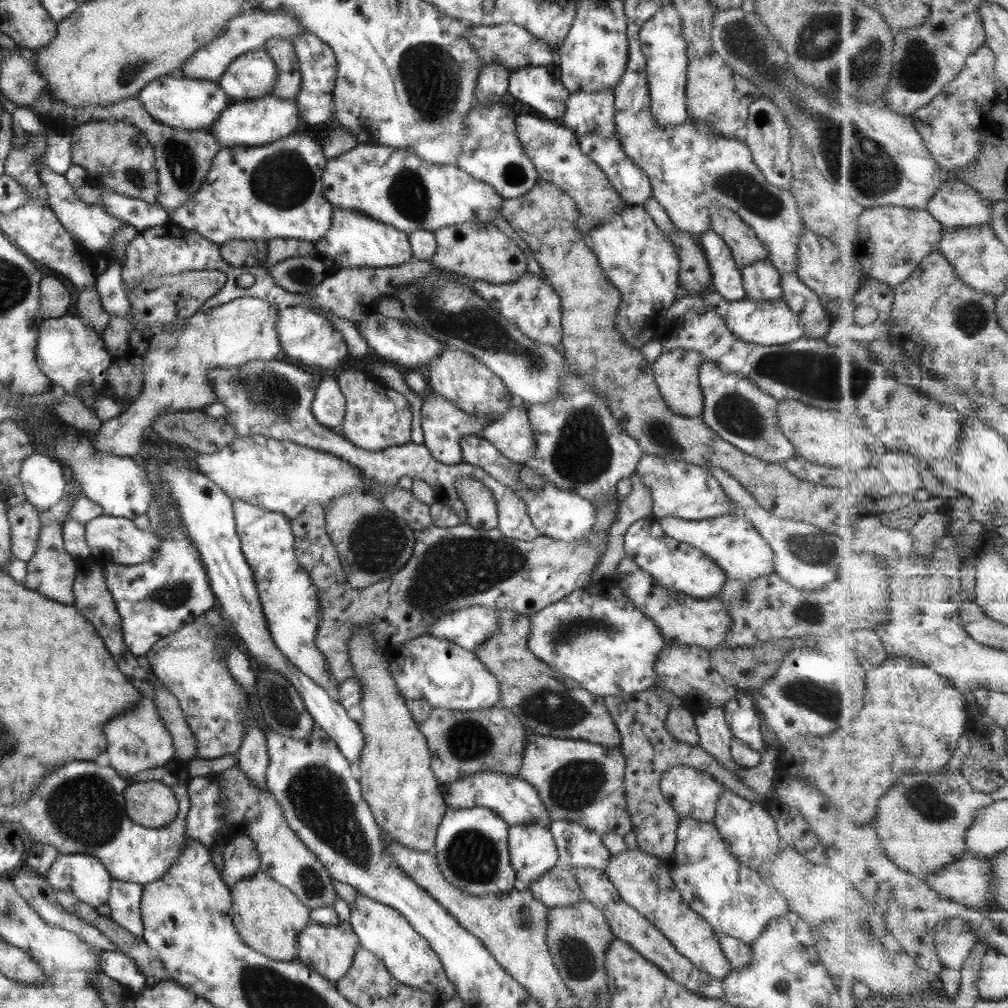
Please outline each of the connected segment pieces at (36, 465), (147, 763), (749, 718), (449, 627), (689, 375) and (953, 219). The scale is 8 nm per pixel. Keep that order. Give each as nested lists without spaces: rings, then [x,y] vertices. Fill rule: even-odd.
[[[34,452],[30,454],[21,465],[19,480],[25,500],[33,505],[39,513],[55,506],[56,502],[64,495],[66,488],[65,478],[61,475],[61,465],[53,457]]]
[[[141,696],[133,707],[127,707],[125,714],[115,716],[111,722],[107,722],[103,732],[107,736],[104,752],[108,754],[109,767],[119,778],[130,780],[148,768],[162,767],[174,756],[170,734],[159,721],[159,715],[149,696]]]
[[[738,691],[724,704],[722,710],[732,738],[736,738],[755,752],[763,750],[763,738],[759,731],[759,722],[762,718],[748,693]]]
[[[468,607],[453,611],[428,626],[427,635],[454,643],[467,651],[477,651],[497,630],[497,612],[488,607]]]
[[[675,348],[662,351],[652,364],[651,372],[656,387],[672,413],[684,417],[694,417],[702,413],[703,395],[698,383],[698,370],[702,361],[702,356],[699,353]]]
[[[948,178],[926,208],[947,229],[991,226],[992,208],[980,192],[966,182]]]

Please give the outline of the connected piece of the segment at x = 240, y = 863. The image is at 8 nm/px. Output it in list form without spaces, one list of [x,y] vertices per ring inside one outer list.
[[[231,833],[221,853],[223,869],[220,877],[226,886],[251,878],[260,868],[259,854],[245,833]]]

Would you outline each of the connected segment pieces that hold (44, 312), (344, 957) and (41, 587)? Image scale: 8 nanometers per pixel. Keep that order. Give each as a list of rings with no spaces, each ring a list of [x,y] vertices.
[[[46,276],[38,282],[38,311],[43,319],[59,318],[69,308],[69,292],[55,277]]]
[[[340,921],[339,924],[331,925],[309,923],[296,936],[297,954],[295,960],[301,962],[303,966],[308,966],[315,974],[334,983],[351,966],[352,956],[357,947],[358,938],[348,921]]]
[[[49,522],[40,527],[38,541],[33,554],[26,560],[24,587],[63,605],[73,605],[73,582],[75,558],[66,553],[61,538],[61,522]]]

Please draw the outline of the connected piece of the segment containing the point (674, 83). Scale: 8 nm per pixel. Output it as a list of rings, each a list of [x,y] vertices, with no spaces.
[[[672,2],[663,5],[659,11],[651,15],[639,29],[638,37],[641,52],[646,58],[647,96],[649,96],[649,112],[659,128],[681,124],[687,120],[685,105],[685,87],[687,74],[686,42],[681,30],[679,13]]]

